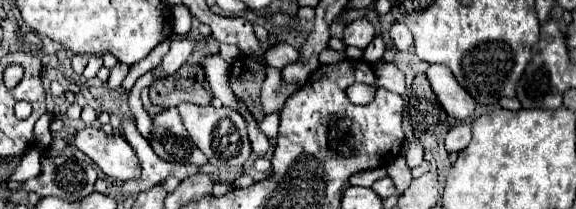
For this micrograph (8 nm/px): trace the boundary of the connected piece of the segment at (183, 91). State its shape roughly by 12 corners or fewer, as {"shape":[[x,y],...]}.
{"shape":[[183,64],[149,86],[151,104],[177,108],[209,104],[199,64]]}

